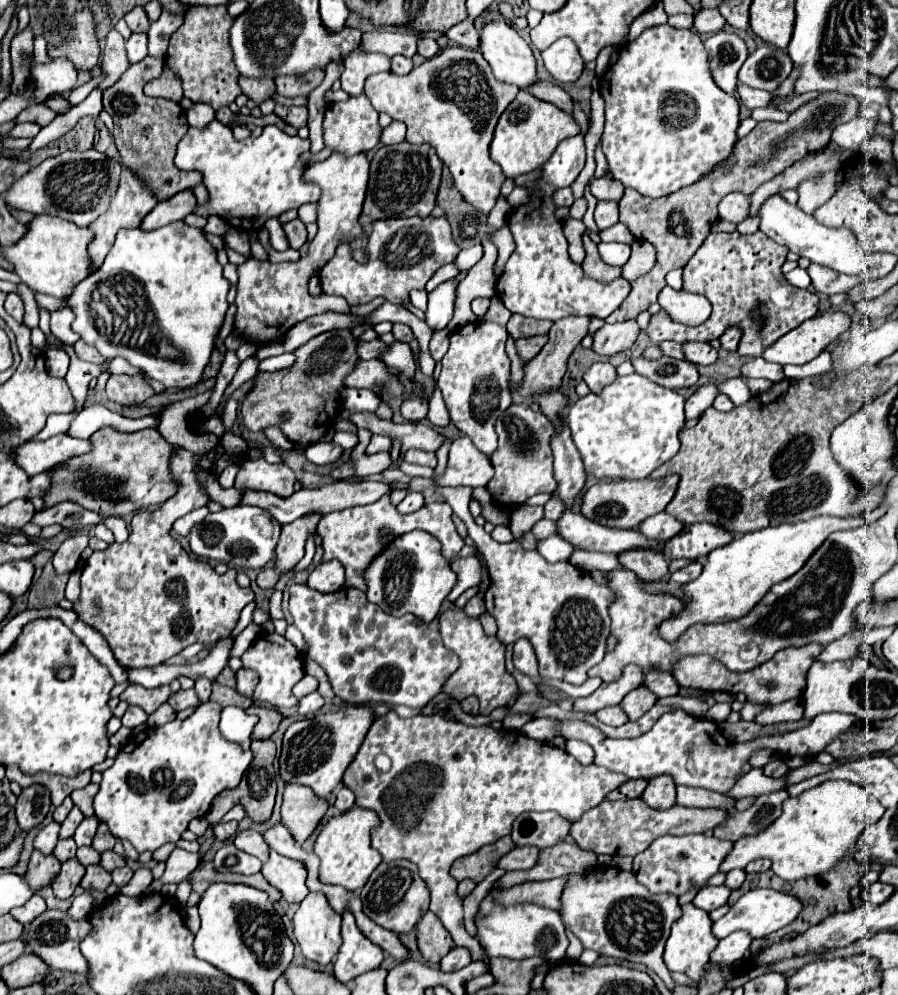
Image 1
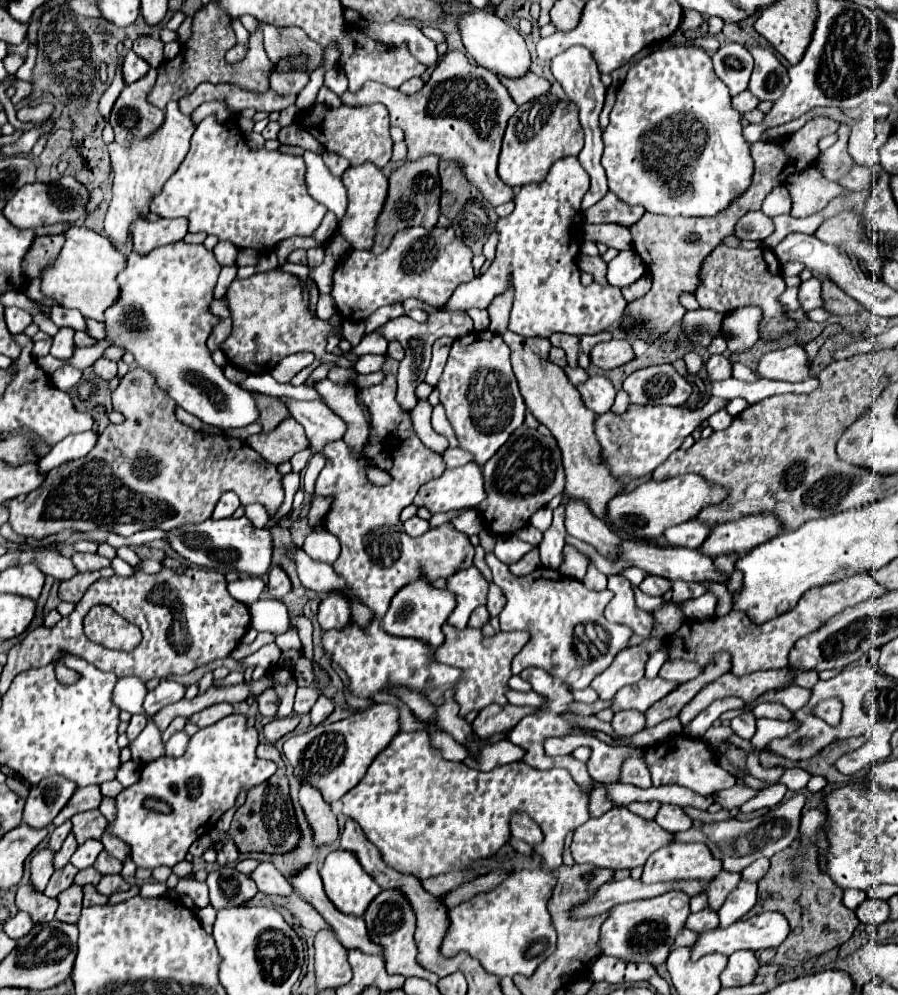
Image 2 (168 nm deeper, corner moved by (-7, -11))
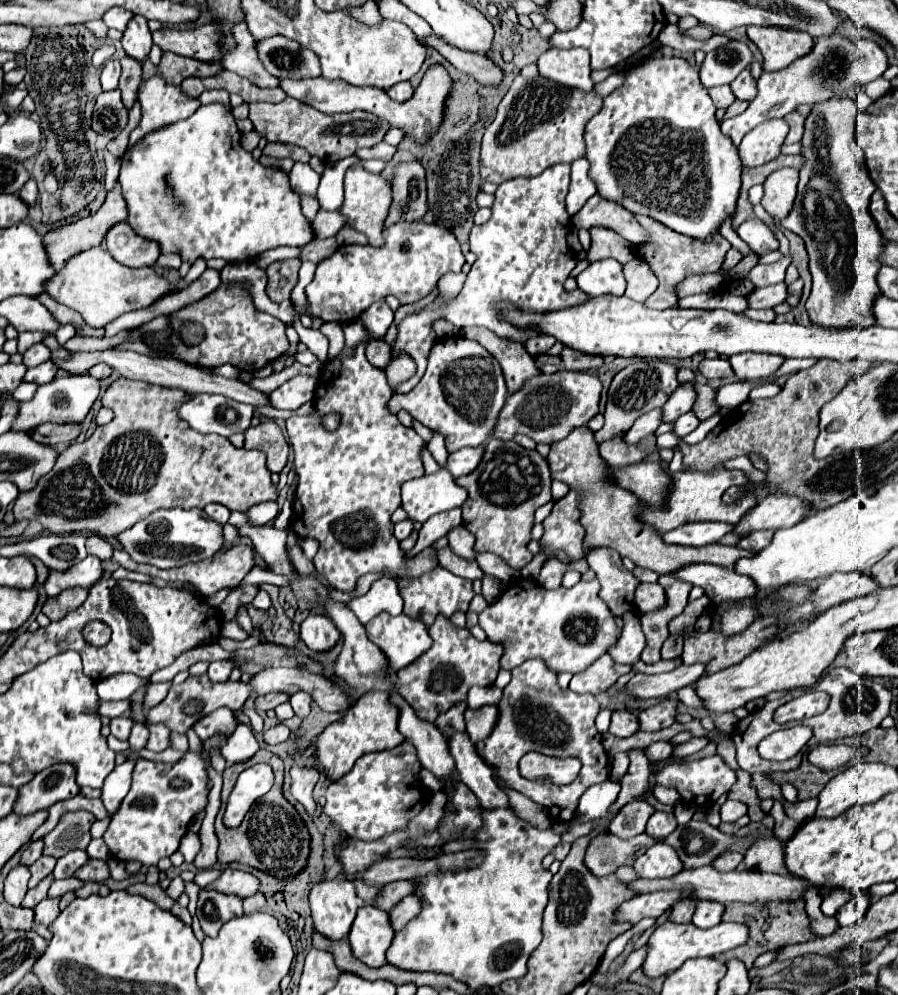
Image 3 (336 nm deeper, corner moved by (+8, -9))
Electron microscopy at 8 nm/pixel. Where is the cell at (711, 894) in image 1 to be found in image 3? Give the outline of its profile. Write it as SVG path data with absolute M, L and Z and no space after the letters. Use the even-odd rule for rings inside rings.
M670 920L656 926L656 930L652 932L648 944L650 944L650 950L648 950L648 956L644 960L644 970L648 976L660 976L660 974L670 974L674 970L678 970L688 958L698 958L698 956L716 956L718 952L726 952L726 950L732 950L740 944L747 942L749 938L748 926L740 926L736 922L720 922L718 926L714 928L708 928L708 930L702 930L702 928L696 928L694 924L672 924Z

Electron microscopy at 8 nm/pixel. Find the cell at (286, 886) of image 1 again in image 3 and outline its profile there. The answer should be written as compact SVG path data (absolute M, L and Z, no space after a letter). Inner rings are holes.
M228 868L214 884L210 884L206 888L216 888L224 894L236 894L240 898L248 898L260 890L260 880L256 880L250 872Z

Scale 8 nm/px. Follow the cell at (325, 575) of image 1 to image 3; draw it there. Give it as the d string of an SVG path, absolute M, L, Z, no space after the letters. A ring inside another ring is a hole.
M310 614L304 622L302 622L302 632L300 632L300 638L302 642L316 650L316 652L322 652L322 650L328 650L332 648L338 638L340 638L340 632L338 628L330 622L330 618L322 616L322 614Z

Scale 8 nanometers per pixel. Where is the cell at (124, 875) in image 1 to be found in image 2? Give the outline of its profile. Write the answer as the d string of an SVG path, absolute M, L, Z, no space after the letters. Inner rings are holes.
M147 882L141 886L141 896L162 896L167 890L166 883Z

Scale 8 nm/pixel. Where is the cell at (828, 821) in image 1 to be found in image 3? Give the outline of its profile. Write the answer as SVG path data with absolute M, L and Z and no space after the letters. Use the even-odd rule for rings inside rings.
M680 900L680 904L674 904L670 920L672 922L682 922L682 924L692 922L694 910L696 910L696 900Z

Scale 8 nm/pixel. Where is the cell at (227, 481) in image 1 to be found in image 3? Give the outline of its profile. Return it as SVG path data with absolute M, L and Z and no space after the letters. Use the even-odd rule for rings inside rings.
M208 504L208 506L204 508L204 512L206 512L212 520L216 520L216 522L220 522L220 524L226 524L226 522L228 522L228 516L230 516L230 510L224 508L222 504Z

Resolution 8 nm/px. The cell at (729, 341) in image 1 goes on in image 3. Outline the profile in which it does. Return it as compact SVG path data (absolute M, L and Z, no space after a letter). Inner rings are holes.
M748 308L744 310L744 316L748 316L750 320L758 320L758 322L772 322L774 320L774 310L754 310L754 308Z

